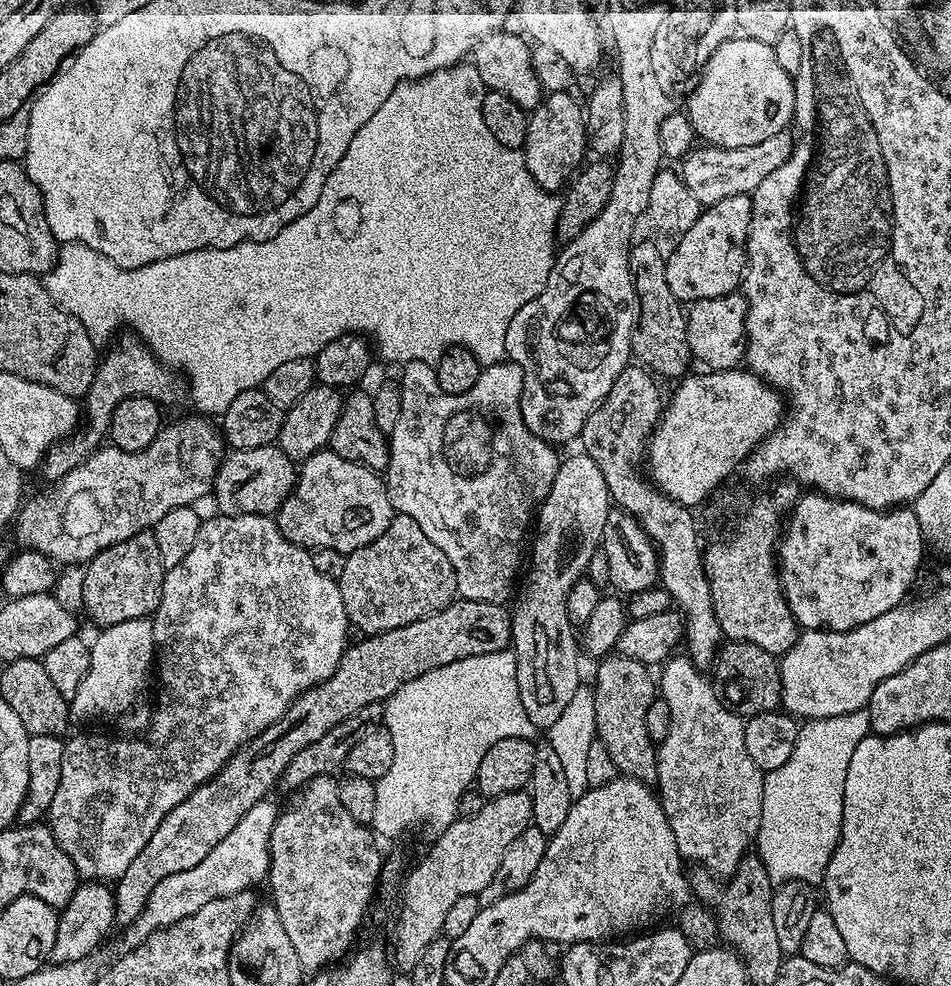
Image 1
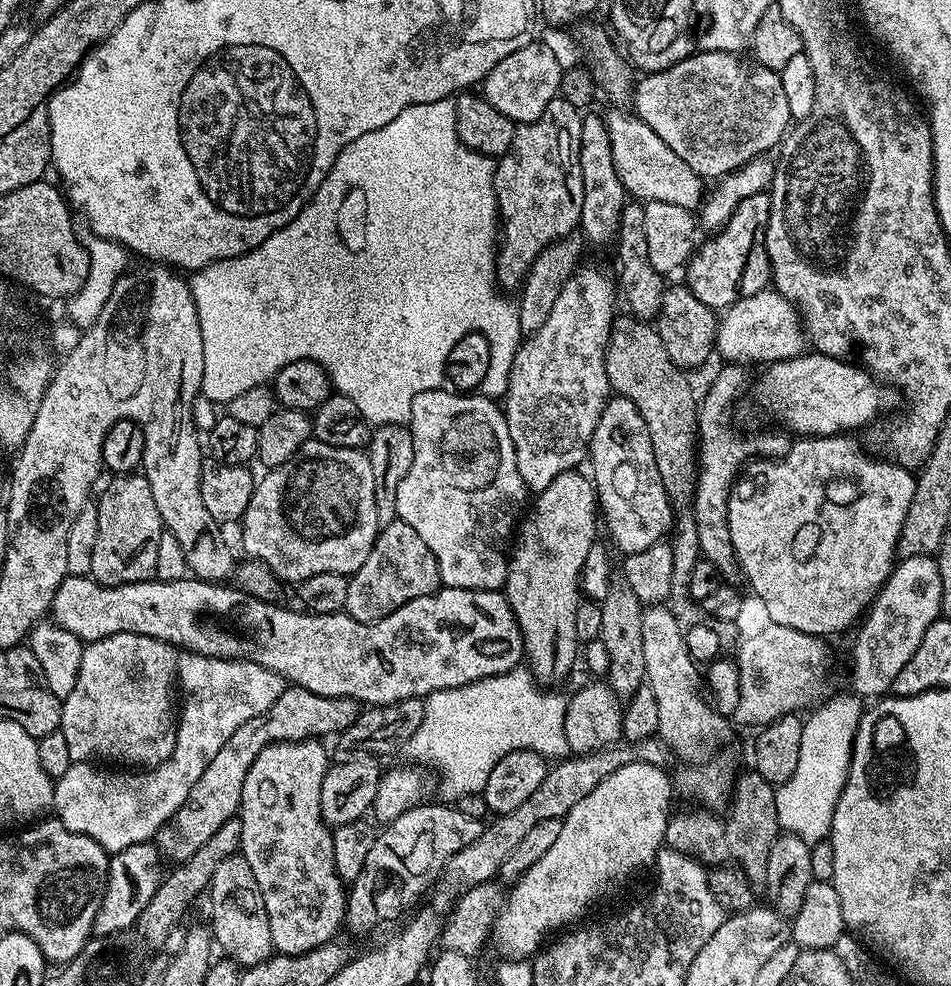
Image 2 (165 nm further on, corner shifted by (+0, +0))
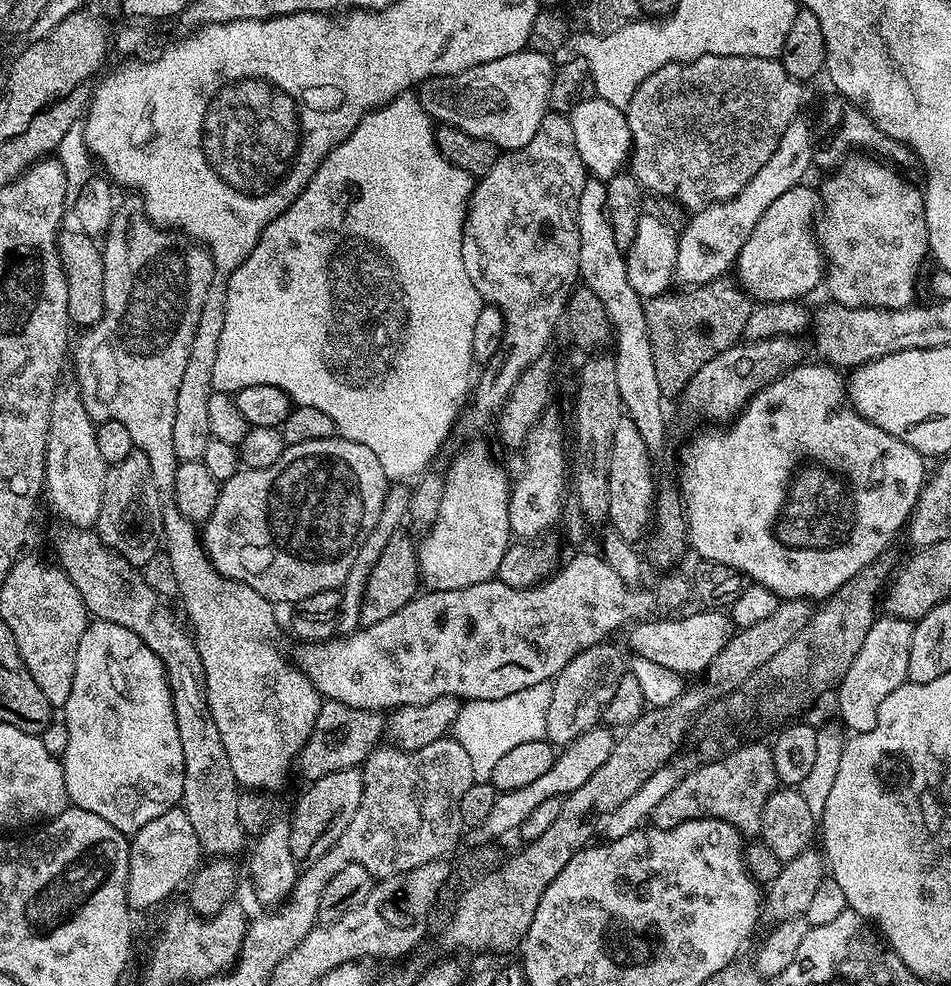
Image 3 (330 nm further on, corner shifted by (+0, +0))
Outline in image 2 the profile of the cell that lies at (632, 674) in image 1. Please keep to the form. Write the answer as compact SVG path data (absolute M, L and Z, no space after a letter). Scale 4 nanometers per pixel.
M620 574L613 575L608 583L608 593L600 604L602 626L599 639L605 643L606 653L609 654L609 670L606 682L621 698L634 695L645 683L646 663L645 651L642 650L642 618L644 608L639 598L634 594L632 585Z

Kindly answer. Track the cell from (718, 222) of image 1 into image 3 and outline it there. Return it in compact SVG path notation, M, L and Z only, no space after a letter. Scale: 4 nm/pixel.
M801 182L782 198L770 202L766 214L758 218L754 234L746 238L746 246L736 256L734 276L741 288L756 302L800 300L816 287L821 287L826 276L826 261L820 243L814 235L814 221L818 216L818 192Z

